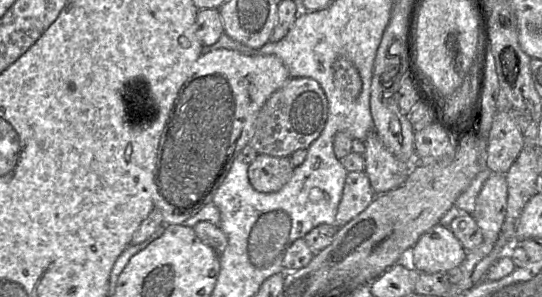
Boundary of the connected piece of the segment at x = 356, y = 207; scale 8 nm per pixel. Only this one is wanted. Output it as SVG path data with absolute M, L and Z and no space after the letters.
M365 171L347 172L342 198L336 212L336 226L342 227L355 218L367 208L375 196Z

